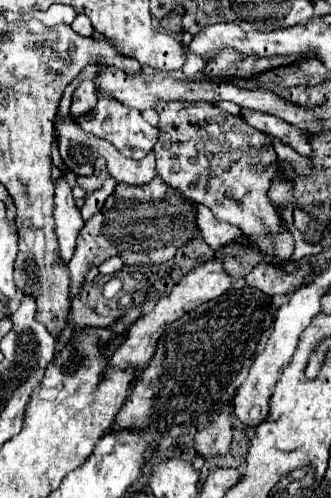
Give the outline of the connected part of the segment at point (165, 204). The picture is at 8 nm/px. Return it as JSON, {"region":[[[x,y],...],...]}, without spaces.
{"region":[[[159,176],[143,186],[117,184],[115,192],[107,198],[103,210],[85,222],[77,238],[77,250],[69,260],[71,294],[81,290],[83,278],[93,264],[101,264],[111,256],[119,256],[125,264],[161,264],[173,258],[173,254],[197,236],[193,226],[193,210],[185,206],[187,198],[175,194]]]}

